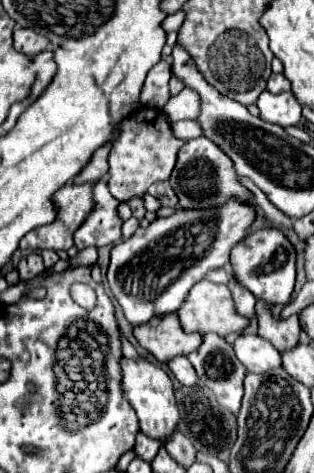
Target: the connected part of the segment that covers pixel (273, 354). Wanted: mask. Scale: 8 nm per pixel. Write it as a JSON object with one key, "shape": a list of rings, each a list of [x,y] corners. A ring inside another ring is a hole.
{"shape":[[[241,333],[233,343],[233,349],[237,359],[251,373],[267,373],[269,369],[281,367],[279,351],[259,335]]]}

